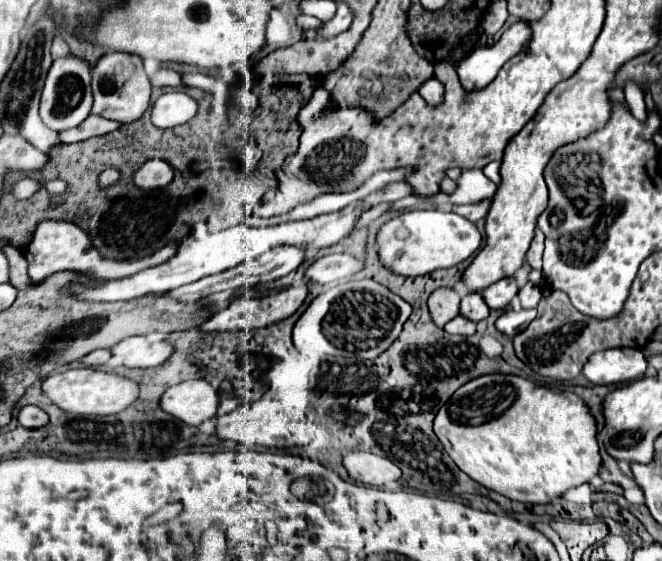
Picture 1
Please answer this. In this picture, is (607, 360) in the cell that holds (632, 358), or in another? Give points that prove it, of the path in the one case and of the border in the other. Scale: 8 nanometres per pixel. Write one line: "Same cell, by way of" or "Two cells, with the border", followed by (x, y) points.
Same cell, by way of (620, 363)

